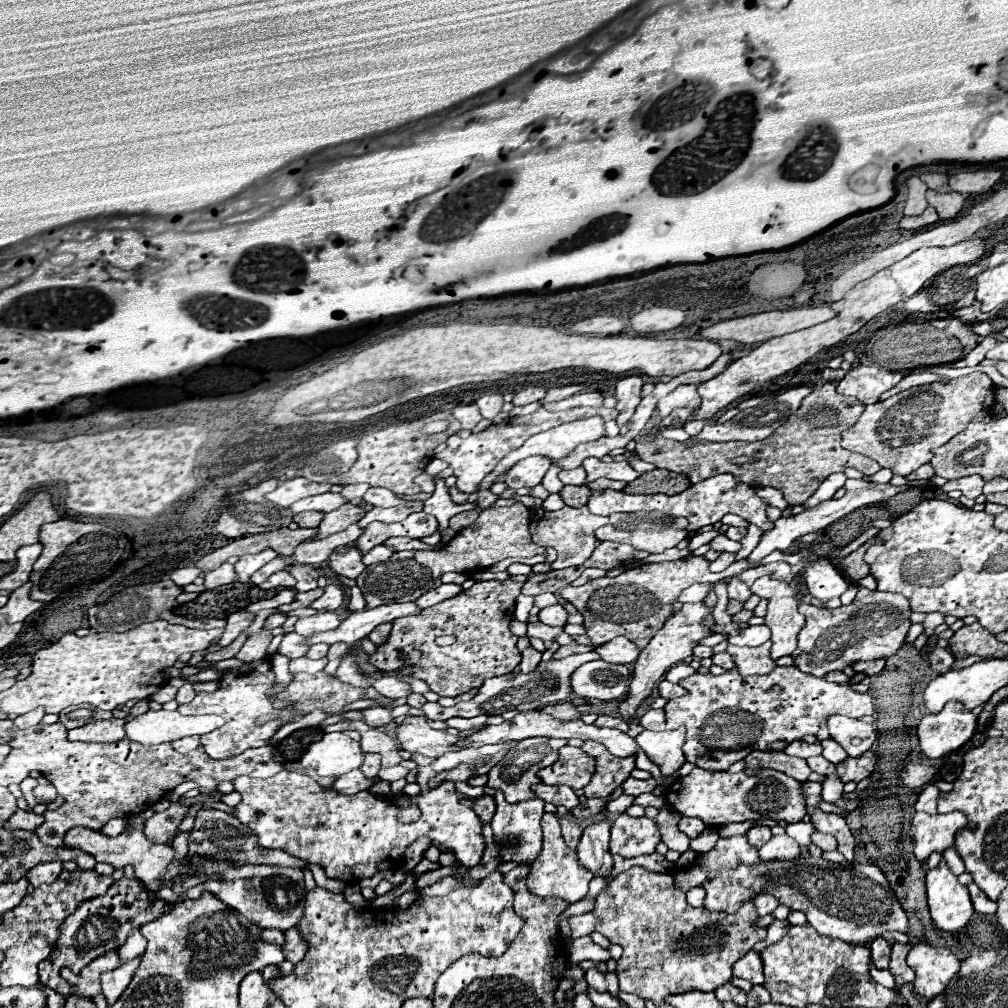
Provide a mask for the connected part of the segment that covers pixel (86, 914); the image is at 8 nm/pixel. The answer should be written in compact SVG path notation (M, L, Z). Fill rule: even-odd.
M118 879L112 883L112 887L96 897L96 899L88 899L84 901L72 915L66 917L66 921L60 927L60 937L56 941L56 949L48 955L48 959L44 959L44 963L40 963L40 983L46 983L46 987L58 991L62 997L68 997L72 993L72 985L66 983L60 975L62 967L72 969L72 973L80 973L82 967L86 967L92 959L124 945L128 933L134 927L142 927L144 923L158 919L158 915L162 915L168 909L166 901L148 901L148 893L142 889L138 879ZM94 927L94 939L88 937L86 929Z

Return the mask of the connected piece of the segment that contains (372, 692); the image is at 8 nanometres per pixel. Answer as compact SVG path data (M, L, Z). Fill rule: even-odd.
M356 651L346 653L346 655L342 657L340 667L336 669L336 677L338 677L340 681L348 683L348 685L362 687L362 689L364 689L364 699L372 699L372 701L376 701L376 703L380 703L380 705L388 705L388 703L392 703L392 701L388 701L386 697L378 695L378 693L376 693L376 689L372 689L372 685L368 683L368 679L364 679L364 675L358 671L356 657L358 657L358 653L356 653Z

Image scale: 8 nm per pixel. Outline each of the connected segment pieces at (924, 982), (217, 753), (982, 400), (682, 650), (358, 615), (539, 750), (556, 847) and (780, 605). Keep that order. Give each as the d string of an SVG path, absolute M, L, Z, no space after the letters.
M924 943L912 947L906 963L916 973L914 995L928 1001L940 995L960 969L960 961L948 949L938 949Z
M260 611L256 615L256 619L252 621L252 625L248 627L248 641L244 643L244 647L238 651L238 659L244 661L244 665L240 669L230 669L224 673L224 677L220 679L220 689L216 693L198 693L196 699L190 705L182 705L178 711L182 713L216 713L224 717L224 725L212 733L206 733L200 737L200 743L204 747L204 751L212 757L212 759L226 759L230 755L240 755L242 751L250 749L250 747L262 747L268 743L268 739L284 725L284 721L276 719L270 721L266 725L256 725L256 719L260 715L266 713L278 713L272 705L272 699L266 697L266 691L272 687L274 683L274 673L270 669L270 661L266 659L266 647L272 641L272 633L264 629L264 621L268 615L272 615L274 611Z
M970 373L966 377L958 377L946 383L930 383L922 387L912 387L908 391L902 391L886 401L878 401L872 405L866 405L860 419L850 427L842 431L842 447L854 453L862 453L870 459L874 459L880 467L892 469L894 475L910 475L920 465L930 463L932 449L942 447L948 443L954 435L966 429L972 421L990 421L992 419L992 407L994 407L994 383L986 373Z
M686 603L682 607L682 611L674 613L666 623L664 627L650 639L650 643L646 645L646 649L642 649L640 657L636 659L634 663L634 671L632 671L632 683L630 683L630 691L626 695L624 701L618 703L618 715L624 719L624 721L632 721L636 719L636 711L646 703L646 699L652 695L652 689L654 685L666 675L666 671L670 667L674 667L676 663L692 657L692 649L698 645L698 641L706 635L710 635L710 631L706 627L702 627L702 619L706 615L710 615L712 609L706 607L704 603Z
M388 603L388 605L380 605L376 609L364 609L364 611L356 611L350 613L336 629L332 631L322 631L322 633L314 633L310 637L306 637L304 645L316 645L316 643L346 643L348 647L352 647L354 643L358 643L360 639L368 637L372 633L374 627L378 627L380 623L388 623L394 621L398 617L404 615L412 615L412 613L420 613L422 609L416 607L416 603Z
M534 737L534 739L526 739L520 741L516 747L512 747L498 765L494 765L488 773L488 787L492 789L500 789L506 795L506 801L510 803L518 803L522 799L530 799L534 797L534 793L530 791L530 787L534 783L538 783L538 771L542 767L548 767L552 763L556 763L558 759L558 751L560 747L564 747L568 741L566 739L550 739L550 737Z
M546 813L542 817L542 849L540 855L536 857L536 861L530 865L530 875L528 875L528 889L532 893L536 893L538 897L560 897L566 899L568 903L576 903L580 899L586 897L588 891L588 883L594 879L592 871L586 871L584 867L578 865L578 857L576 851L568 849L562 835L560 835L560 823L558 817L554 813Z
M760 577L754 581L750 591L760 599L768 599L768 613L764 625L772 631L770 657L776 661L782 655L792 655L796 649L798 633L804 627L804 617L798 613L796 583L784 583L770 577Z

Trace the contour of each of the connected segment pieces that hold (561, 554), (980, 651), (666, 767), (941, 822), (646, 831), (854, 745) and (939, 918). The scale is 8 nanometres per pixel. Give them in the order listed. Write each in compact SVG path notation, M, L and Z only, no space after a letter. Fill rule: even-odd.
M564 505L560 511L546 511L544 517L538 521L536 531L532 533L534 543L542 545L542 547L554 547L558 553L558 559L552 563L552 569L566 569L566 567L578 567L582 565L592 551L598 545L598 539L594 535L594 531L602 525L608 523L608 517L600 517L600 515L592 515L588 511L588 507L568 507Z
M972 623L960 627L950 637L948 651L992 659L992 657L1006 657L1006 643L1000 643L992 633L980 627L980 623Z
M684 727L674 731L642 731L636 737L636 743L666 777L674 775L686 763L682 753Z
M952 811L946 815L928 815L916 813L912 819L912 843L914 857L918 861L926 861L930 853L944 853L954 845L954 835L960 827L964 827L966 817L960 811Z
M622 813L612 825L612 837L610 837L612 855L622 855L626 859L638 855L650 855L654 853L658 843L660 843L658 825L648 817L634 819Z
M832 715L828 719L828 731L830 737L840 743L850 757L860 757L862 753L866 753L878 737L872 725L846 715Z
M944 859L938 867L926 873L926 889L930 915L938 929L958 931L970 921L974 907L968 889L958 883L958 877L950 871Z

